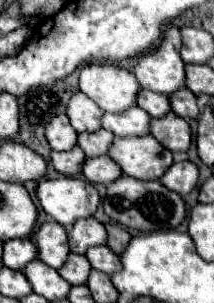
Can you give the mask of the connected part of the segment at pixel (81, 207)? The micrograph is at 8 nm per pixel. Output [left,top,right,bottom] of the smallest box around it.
[37,178,101,228]

